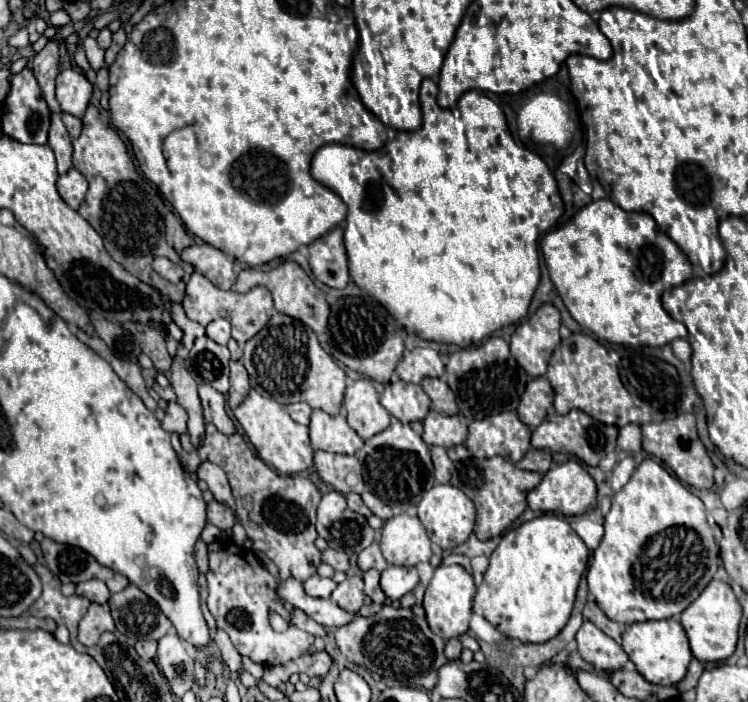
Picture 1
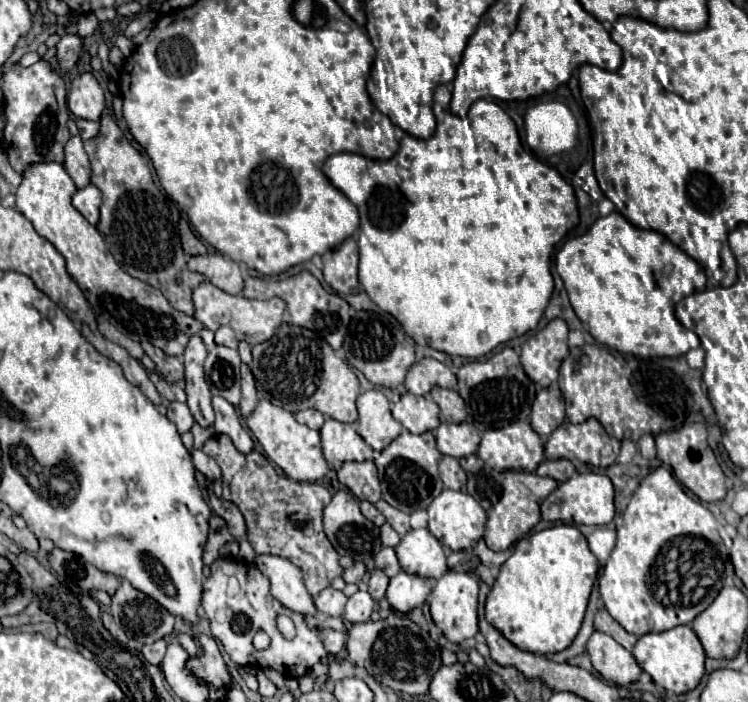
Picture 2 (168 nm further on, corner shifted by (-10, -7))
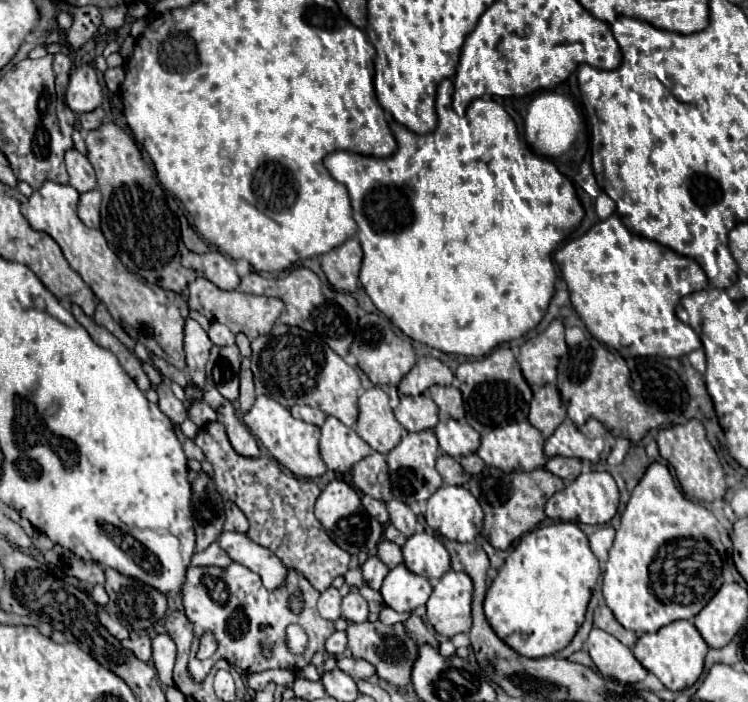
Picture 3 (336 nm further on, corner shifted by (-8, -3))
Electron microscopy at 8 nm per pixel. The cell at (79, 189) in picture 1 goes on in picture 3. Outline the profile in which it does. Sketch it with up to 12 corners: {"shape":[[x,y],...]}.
{"shape":[[101,192],[79,196],[77,212],[83,224],[99,228]]}

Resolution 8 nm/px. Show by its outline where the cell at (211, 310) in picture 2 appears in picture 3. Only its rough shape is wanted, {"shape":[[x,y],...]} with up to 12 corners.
{"shape":[[207,278],[187,288],[191,310],[249,340],[269,334],[279,298],[225,292]]}

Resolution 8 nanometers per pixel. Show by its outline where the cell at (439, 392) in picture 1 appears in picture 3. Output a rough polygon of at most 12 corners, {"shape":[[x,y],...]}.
{"shape":[[431,386],[441,418],[465,416],[461,392],[455,386]]}

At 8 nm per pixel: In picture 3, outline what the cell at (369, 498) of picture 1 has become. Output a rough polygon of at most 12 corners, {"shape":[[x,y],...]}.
{"shape":[[389,500],[389,522],[411,536],[417,516],[399,502]]}

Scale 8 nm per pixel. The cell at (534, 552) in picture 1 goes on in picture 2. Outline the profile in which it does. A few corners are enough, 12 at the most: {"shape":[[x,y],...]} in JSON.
{"shape":[[577,526],[515,544],[485,618],[519,650],[561,652],[599,562]]}

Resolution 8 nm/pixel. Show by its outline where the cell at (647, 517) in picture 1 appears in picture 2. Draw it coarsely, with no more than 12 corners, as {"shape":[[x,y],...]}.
{"shape":[[669,470],[623,514],[599,578],[643,636],[723,588],[715,516]]}

